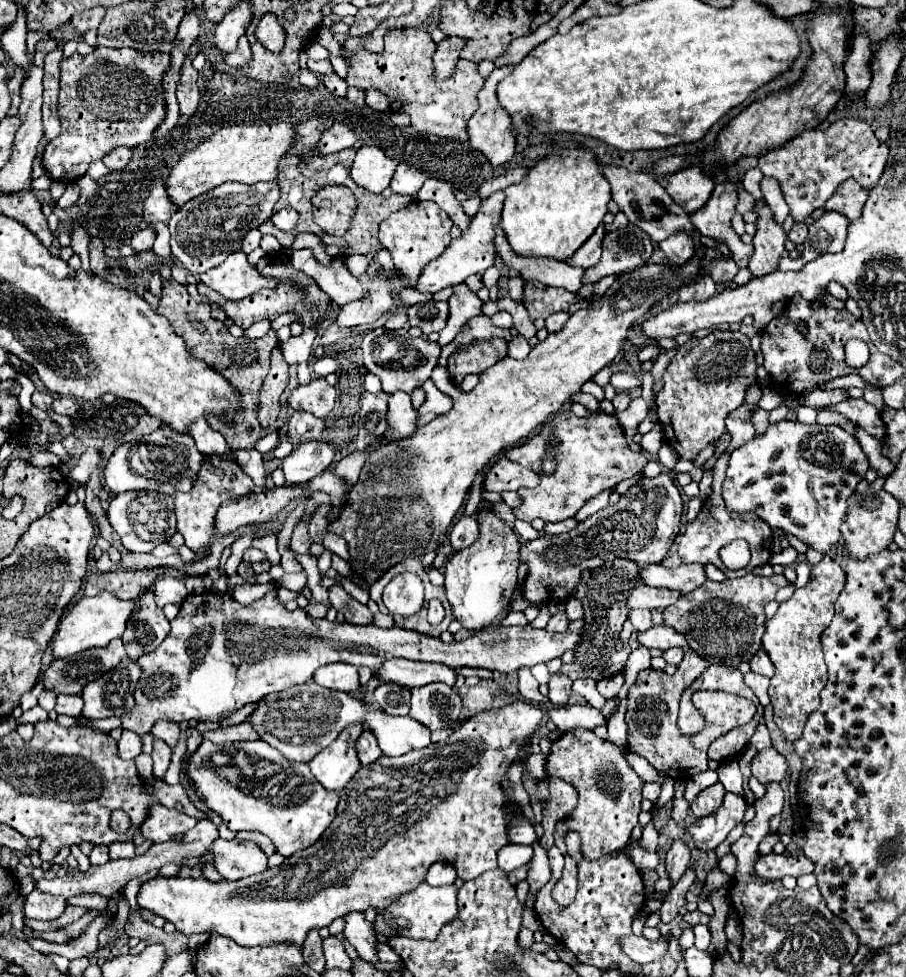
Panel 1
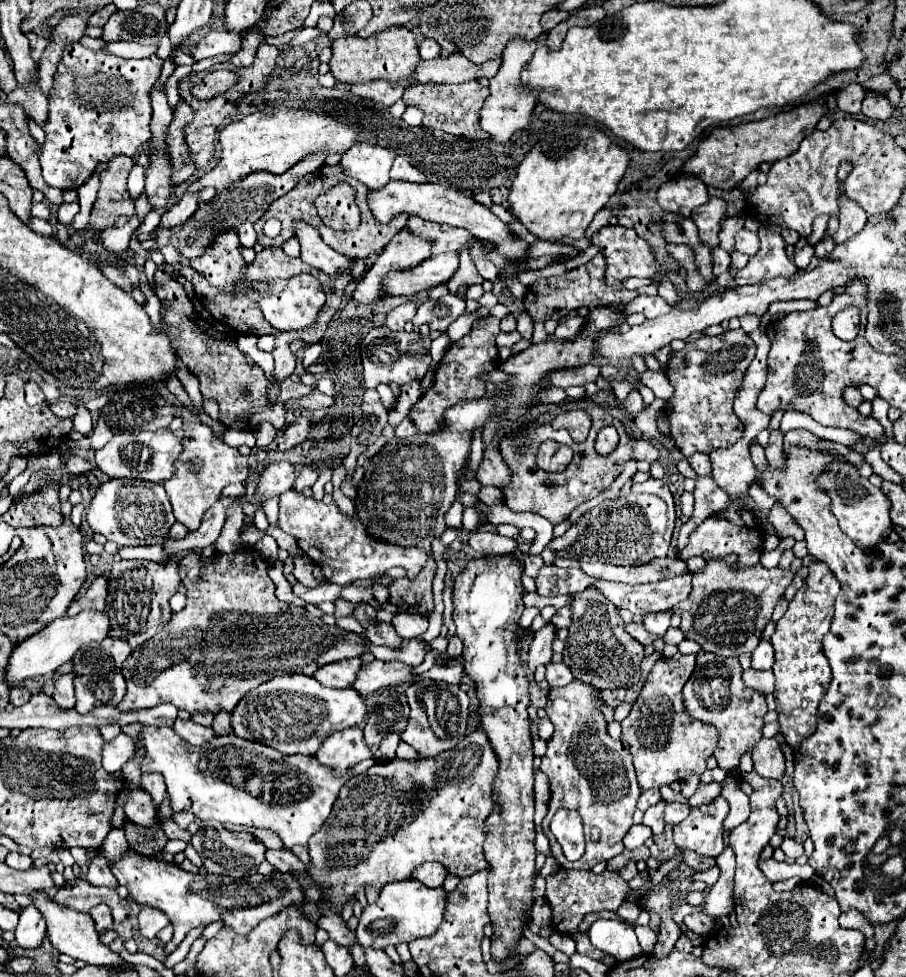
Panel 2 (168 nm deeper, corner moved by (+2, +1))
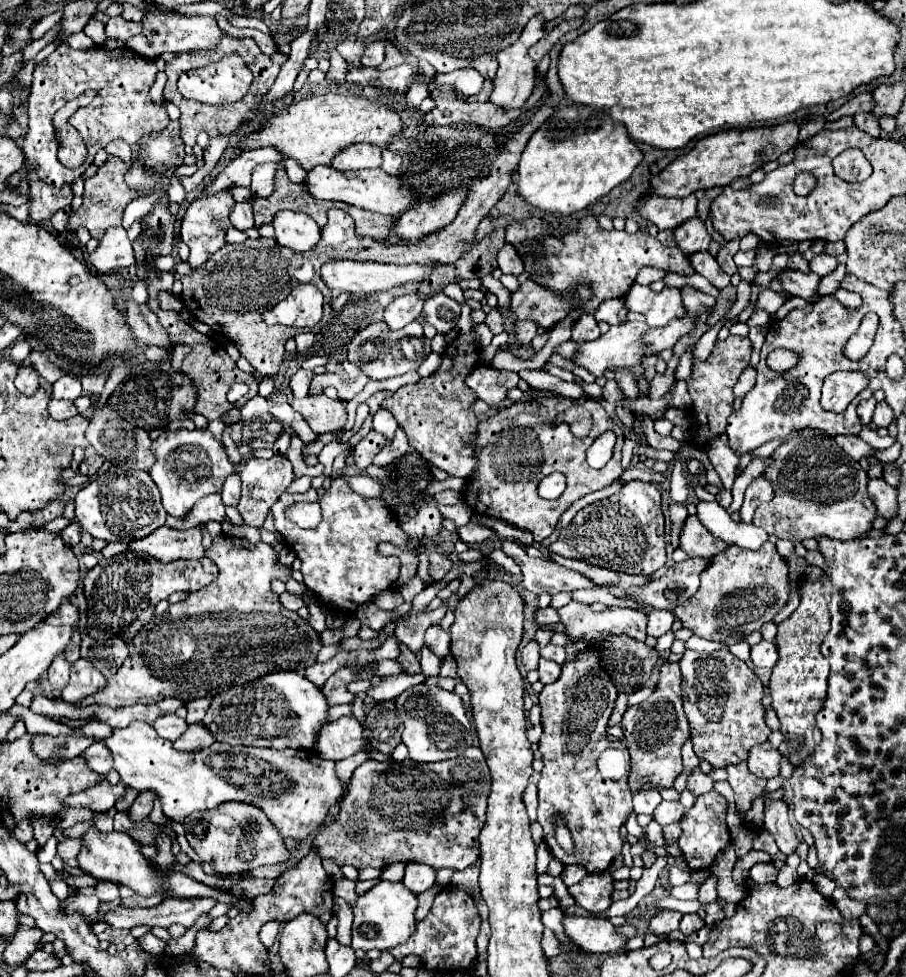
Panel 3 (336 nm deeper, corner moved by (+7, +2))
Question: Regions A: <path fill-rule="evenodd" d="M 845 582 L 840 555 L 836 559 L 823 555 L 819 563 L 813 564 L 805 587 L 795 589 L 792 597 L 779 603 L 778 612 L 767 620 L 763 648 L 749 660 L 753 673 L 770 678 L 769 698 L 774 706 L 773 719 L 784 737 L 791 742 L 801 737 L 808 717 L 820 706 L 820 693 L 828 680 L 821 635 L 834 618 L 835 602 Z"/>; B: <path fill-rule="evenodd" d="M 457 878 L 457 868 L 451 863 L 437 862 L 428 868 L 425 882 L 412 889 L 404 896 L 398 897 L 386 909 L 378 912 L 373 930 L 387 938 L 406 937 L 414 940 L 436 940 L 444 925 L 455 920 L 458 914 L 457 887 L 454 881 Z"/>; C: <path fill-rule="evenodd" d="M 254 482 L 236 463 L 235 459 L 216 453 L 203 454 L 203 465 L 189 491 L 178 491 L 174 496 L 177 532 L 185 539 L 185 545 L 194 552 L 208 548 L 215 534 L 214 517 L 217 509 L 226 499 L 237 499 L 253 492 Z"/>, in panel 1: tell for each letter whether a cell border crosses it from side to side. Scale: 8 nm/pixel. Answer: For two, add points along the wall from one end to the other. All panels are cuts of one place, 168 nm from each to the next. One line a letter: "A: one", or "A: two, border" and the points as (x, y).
A: two, border (763, 647), (774, 667), (771, 678)
B: two, border (424, 882), (434, 886), (452, 884)
C: one

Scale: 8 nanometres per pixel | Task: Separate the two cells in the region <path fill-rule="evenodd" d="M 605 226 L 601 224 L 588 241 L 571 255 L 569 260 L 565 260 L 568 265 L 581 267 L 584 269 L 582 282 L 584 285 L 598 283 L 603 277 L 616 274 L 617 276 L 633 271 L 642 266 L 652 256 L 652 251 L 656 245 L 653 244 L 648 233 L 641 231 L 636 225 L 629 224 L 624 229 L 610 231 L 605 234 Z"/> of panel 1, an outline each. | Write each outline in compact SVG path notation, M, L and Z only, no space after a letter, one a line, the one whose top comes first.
M601 224L593 235L588 238L588 241L571 255L569 260L565 260L568 265L588 269L596 265L600 261L603 251L603 238L605 236L605 226Z
M629 224L624 229L606 233L602 246L600 261L584 270L584 285L598 283L600 279L609 275L619 276L635 270L650 259L656 245L648 233L641 231L636 225Z

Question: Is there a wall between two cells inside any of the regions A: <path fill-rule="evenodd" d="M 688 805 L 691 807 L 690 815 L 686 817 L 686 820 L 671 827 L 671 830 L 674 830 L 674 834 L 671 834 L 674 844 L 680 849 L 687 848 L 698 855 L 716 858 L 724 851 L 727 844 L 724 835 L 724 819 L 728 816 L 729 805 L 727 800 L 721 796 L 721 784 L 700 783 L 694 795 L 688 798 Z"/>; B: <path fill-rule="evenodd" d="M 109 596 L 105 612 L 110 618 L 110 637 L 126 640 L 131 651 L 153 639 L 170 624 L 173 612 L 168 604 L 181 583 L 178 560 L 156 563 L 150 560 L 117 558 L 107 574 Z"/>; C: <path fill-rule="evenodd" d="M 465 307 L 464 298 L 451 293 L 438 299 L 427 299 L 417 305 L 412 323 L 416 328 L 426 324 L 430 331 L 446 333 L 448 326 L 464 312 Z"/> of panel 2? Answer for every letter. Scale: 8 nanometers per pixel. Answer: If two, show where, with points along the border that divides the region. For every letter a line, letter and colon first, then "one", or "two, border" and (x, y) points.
A: two, border (720, 796), (718, 795), (705, 804), (691, 808)
B: one
C: one

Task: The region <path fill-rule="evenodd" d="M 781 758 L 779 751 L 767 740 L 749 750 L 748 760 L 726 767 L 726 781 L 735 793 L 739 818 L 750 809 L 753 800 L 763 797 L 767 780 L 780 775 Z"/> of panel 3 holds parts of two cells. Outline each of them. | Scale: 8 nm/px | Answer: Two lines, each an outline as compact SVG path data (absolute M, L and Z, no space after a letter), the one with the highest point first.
M767 740L766 743L753 746L752 750L749 750L746 763L753 775L768 780L780 775L781 758L779 751Z
M742 761L726 767L727 780L733 790L735 805L737 806L737 816L742 818L752 806L753 800L763 797L767 780L757 778L749 771L748 763Z

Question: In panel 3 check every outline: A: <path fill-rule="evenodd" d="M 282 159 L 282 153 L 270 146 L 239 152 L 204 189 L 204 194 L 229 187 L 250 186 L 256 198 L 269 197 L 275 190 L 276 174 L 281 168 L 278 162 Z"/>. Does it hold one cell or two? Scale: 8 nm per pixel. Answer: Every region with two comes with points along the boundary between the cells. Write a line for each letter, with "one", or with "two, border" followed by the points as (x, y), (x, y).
A: two, border (277, 162), (265, 161), (257, 164), (250, 173), (250, 185)

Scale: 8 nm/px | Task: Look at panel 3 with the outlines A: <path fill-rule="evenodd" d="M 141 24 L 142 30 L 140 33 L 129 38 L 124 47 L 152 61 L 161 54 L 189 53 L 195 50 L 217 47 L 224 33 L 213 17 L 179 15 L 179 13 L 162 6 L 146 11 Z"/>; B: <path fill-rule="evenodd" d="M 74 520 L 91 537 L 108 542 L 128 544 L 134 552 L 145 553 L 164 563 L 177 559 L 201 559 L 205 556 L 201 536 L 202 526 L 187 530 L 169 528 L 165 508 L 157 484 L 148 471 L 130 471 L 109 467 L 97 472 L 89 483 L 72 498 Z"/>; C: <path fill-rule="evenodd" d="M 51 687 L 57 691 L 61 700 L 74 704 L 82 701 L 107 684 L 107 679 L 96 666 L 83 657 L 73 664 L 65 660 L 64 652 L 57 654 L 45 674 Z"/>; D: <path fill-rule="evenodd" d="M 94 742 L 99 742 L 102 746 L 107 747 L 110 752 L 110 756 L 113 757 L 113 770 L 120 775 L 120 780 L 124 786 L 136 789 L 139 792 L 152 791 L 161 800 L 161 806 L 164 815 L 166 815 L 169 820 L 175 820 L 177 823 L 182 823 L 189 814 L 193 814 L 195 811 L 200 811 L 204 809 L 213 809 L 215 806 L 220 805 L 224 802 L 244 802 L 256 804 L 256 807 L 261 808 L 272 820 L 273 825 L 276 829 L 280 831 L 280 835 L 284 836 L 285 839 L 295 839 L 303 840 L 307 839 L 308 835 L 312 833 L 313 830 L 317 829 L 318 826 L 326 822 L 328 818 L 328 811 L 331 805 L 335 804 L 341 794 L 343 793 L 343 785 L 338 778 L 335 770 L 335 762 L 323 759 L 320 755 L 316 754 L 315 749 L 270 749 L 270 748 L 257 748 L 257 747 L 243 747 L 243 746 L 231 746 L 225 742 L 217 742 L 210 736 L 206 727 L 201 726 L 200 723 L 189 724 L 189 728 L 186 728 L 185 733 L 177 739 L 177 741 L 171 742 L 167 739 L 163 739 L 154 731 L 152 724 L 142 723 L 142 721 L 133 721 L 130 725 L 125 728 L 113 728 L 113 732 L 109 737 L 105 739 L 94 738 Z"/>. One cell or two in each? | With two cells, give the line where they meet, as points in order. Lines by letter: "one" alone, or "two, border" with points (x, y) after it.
A: one
B: two, border (165, 524), (158, 526), (145, 536), (134, 538), (128, 544)
C: two, border (70, 664), (68, 680), (58, 693)
D: two, border (215, 741), (192, 753), (176, 750), (172, 746), (173, 742)

